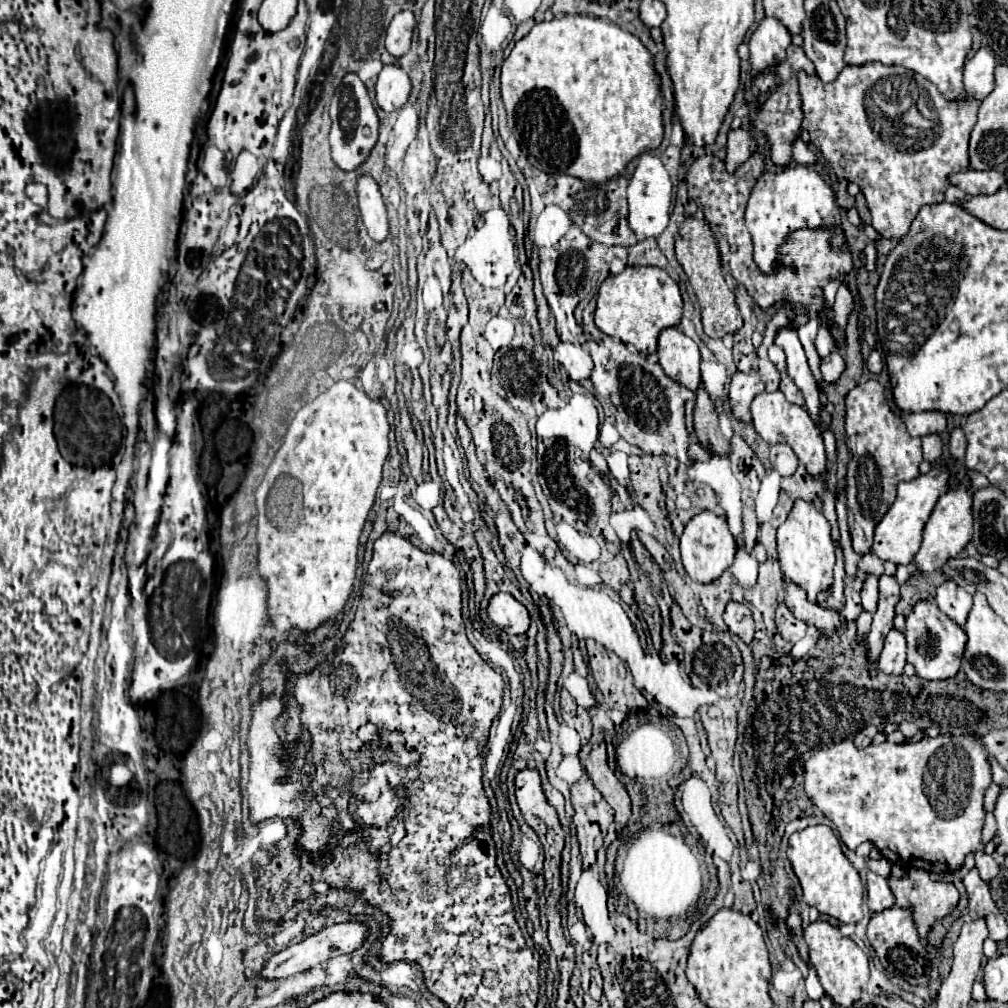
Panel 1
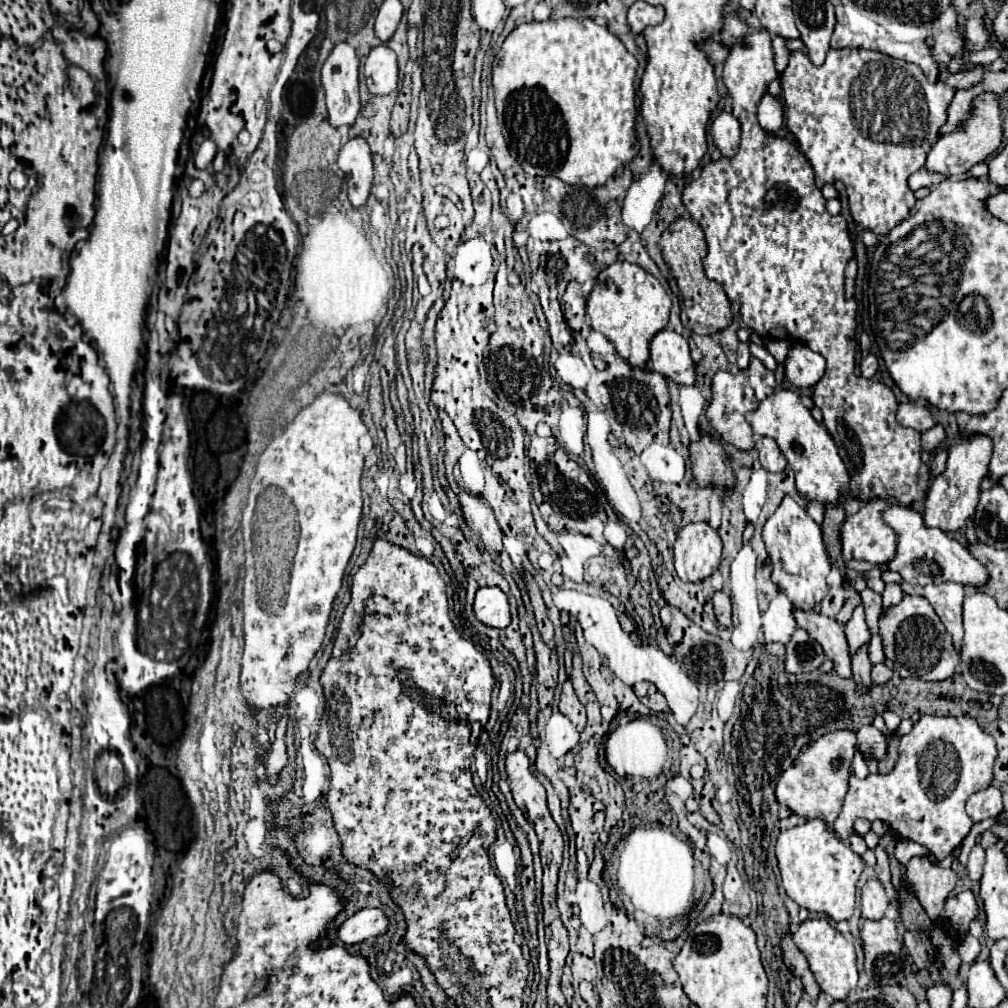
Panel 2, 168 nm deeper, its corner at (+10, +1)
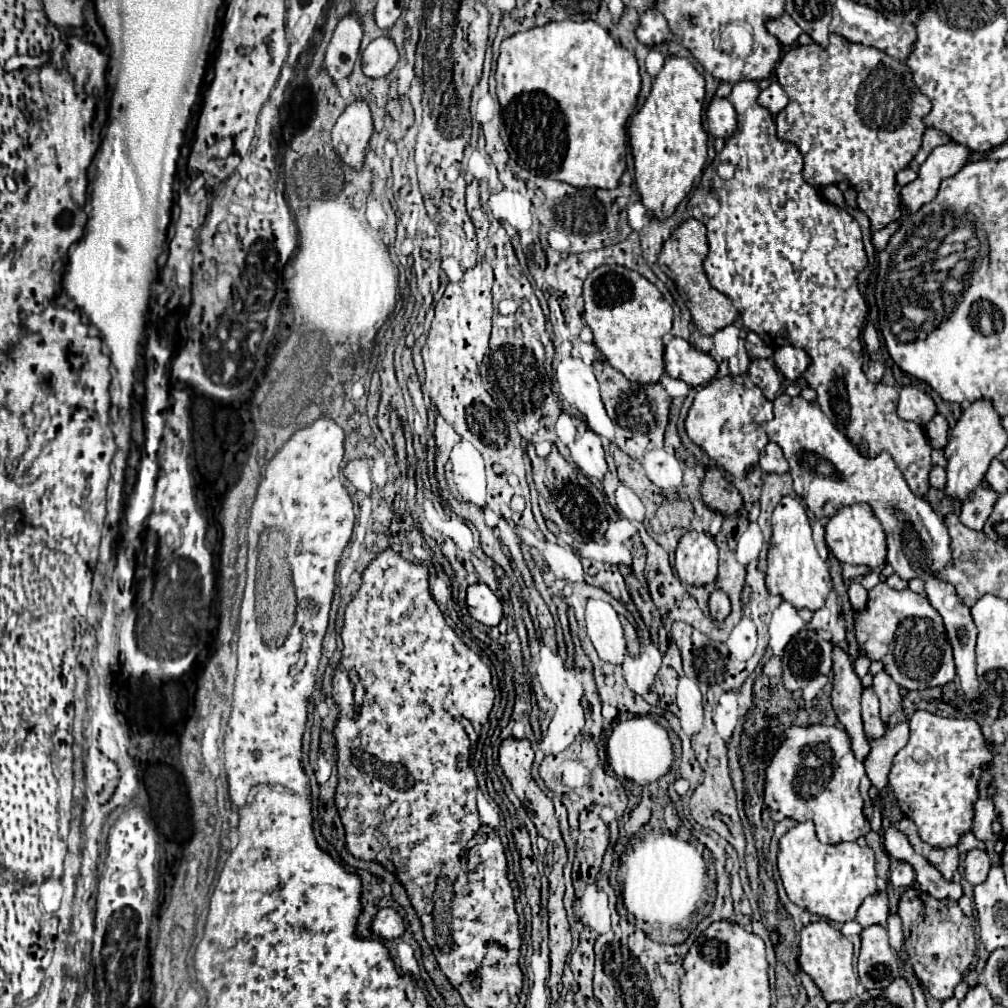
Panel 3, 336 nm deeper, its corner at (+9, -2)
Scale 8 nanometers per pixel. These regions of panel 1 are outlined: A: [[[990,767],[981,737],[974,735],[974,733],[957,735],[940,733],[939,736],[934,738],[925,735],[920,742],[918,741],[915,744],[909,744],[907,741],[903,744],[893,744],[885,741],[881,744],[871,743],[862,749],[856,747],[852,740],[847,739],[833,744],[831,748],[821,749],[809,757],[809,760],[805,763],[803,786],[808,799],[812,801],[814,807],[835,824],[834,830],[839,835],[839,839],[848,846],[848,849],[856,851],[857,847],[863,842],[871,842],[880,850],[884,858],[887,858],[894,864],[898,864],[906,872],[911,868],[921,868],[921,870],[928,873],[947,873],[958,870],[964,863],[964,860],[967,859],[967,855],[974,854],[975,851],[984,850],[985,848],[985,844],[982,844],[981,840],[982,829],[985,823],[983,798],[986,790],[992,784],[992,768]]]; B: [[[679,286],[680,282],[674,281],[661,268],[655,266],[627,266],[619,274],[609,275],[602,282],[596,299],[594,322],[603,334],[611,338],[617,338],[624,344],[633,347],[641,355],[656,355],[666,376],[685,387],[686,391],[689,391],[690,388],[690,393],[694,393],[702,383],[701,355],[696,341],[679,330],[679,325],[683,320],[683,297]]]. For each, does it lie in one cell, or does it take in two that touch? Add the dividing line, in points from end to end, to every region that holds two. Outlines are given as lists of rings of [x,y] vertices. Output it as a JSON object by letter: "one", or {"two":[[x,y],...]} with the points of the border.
{"A":"one","B":{"two":[[678,327],[666,327],[659,334],[655,354]]}}

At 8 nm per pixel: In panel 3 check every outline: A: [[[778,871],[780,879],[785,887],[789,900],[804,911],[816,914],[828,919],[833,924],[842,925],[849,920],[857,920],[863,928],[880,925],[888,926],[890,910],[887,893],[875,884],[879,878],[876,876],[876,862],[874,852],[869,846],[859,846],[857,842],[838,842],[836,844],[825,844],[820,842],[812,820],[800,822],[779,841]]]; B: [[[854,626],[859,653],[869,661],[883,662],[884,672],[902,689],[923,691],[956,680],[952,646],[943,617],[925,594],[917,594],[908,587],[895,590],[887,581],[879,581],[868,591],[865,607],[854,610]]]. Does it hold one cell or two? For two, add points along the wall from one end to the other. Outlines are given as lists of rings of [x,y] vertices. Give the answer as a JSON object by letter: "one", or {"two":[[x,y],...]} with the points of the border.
{"A":{"two":[[880,889],[875,893],[867,895],[862,900],[854,918]]},"B":"one"}

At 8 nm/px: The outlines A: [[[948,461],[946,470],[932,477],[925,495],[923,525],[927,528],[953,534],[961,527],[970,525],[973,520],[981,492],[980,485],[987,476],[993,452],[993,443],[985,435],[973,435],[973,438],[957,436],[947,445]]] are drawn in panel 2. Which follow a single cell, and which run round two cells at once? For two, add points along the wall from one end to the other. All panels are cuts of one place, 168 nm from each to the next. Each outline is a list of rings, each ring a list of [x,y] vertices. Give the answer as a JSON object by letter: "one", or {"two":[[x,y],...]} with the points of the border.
{"A":"one"}

